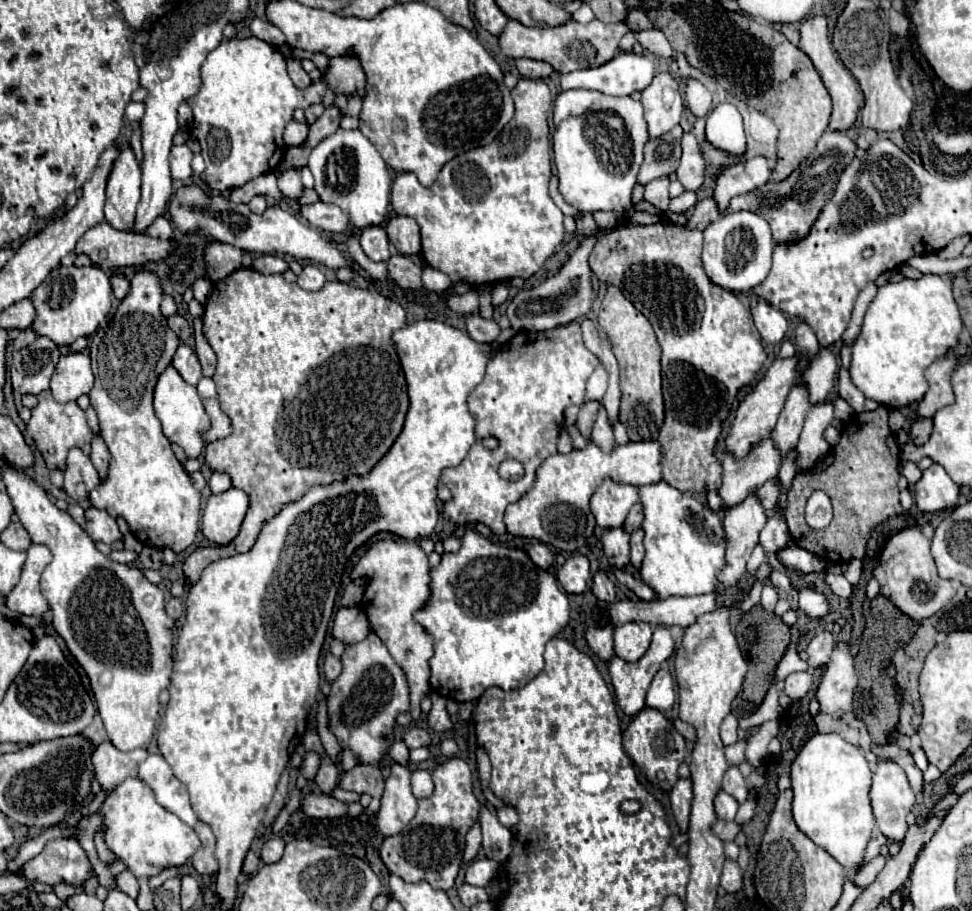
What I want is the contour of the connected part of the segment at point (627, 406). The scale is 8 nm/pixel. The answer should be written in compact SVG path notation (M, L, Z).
M609 286L601 302L599 324L607 330L613 354L621 372L621 412L619 420L627 428L629 440L655 440L663 426L665 404L661 390L661 348L649 320L621 294L617 286Z

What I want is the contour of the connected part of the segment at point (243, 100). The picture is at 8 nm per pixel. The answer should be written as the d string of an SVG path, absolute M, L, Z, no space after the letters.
M255 36L245 40L223 38L221 44L203 62L201 78L203 84L199 92L191 96L187 104L191 106L195 116L191 126L191 136L199 140L201 154L205 160L205 170L201 174L201 180L215 190L229 190L235 186L243 186L255 176L273 172L285 155L286 145L283 144L281 136L285 124L293 118L295 108L307 108L309 104L321 102L325 96L323 80L313 80L305 92L297 90L287 74L283 54Z

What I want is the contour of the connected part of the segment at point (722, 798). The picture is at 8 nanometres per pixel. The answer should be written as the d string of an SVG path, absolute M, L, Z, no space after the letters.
M719 790L719 794L715 796L715 812L717 812L717 818L723 818L723 820L733 820L735 814L737 814L737 800L731 798L725 790Z

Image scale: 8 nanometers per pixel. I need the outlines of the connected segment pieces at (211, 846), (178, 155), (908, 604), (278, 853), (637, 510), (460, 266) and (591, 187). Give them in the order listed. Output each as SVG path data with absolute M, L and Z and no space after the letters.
M199 822L195 826L195 832L201 840L201 848L193 854L193 868L201 874L201 876L215 876L219 872L219 862L213 856L215 850L215 836L211 832L211 828L203 822Z
M181 144L181 146L173 146L171 148L171 156L169 156L169 164L171 164L171 176L173 180L185 180L189 178L191 172L191 150Z
M905 528L885 542L879 554L879 564L873 570L873 578L881 584L881 596L891 600L915 624L939 612L945 602L955 596L951 580L943 580L937 576L937 566L929 552L929 546L929 538L925 538L919 528Z
M279 836L269 838L263 844L263 850L261 850L263 864L277 864L281 860L281 856L283 856L283 850L285 850L285 840L283 838L279 838Z
M637 502L637 504L631 508L631 512L627 514L623 528L631 534L633 530L639 530L639 528L641 528L641 524L643 524L643 504L641 504L641 502Z
M519 58L515 60L519 74L523 76L511 90L515 100L515 116L503 128L501 138L489 146L473 148L465 154L455 156L443 166L437 182L431 188L423 188L415 174L403 172L395 178L391 188L391 206L397 214L411 216L421 228L421 254L425 262L441 270L451 282L467 282L469 286L495 286L511 278L529 278L563 242L563 212L555 206L549 196L551 180L551 156L549 156L549 126L547 114L551 112L551 92L543 80L553 68L547 62Z
M565 90L555 100L553 122L555 166L565 202L581 212L629 212L633 208L631 190L643 164L643 146L649 140L641 102L631 96L613 98L595 90Z

